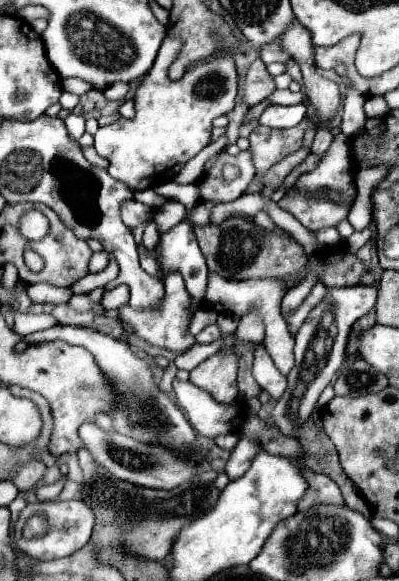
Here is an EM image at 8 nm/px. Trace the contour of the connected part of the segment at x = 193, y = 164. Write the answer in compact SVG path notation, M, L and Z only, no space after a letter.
M226 134L220 136L218 140L214 140L212 144L208 144L198 156L194 156L186 166L184 170L180 170L180 174L174 178L176 184L190 184L190 182L196 182L198 178L202 178L202 168L204 168L204 162L214 156L216 152L220 152L224 146L228 146L228 138Z

